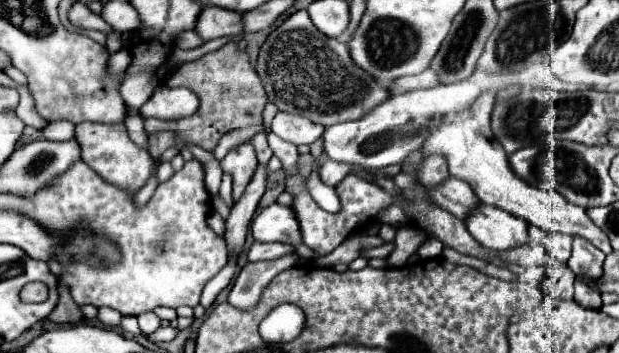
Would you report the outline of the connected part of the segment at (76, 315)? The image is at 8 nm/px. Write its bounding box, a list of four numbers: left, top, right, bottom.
[49,285,83,323]

